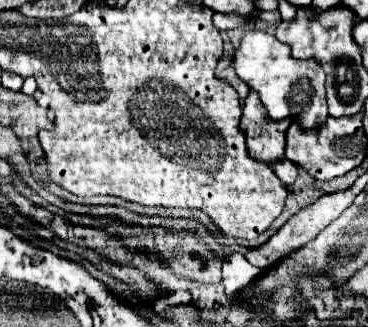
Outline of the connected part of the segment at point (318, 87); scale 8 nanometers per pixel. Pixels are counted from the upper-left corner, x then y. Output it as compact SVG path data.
M246 31L240 47L234 51L234 67L248 87L260 93L262 103L272 119L298 119L302 127L320 127L328 117L324 71L316 59L294 59L290 45L278 41L266 31Z

